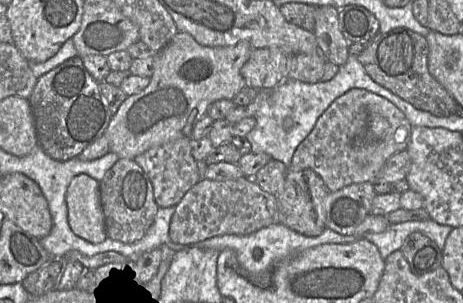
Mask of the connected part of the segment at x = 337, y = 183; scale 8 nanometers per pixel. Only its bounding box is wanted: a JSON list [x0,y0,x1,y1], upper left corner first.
[289,89,412,192]

